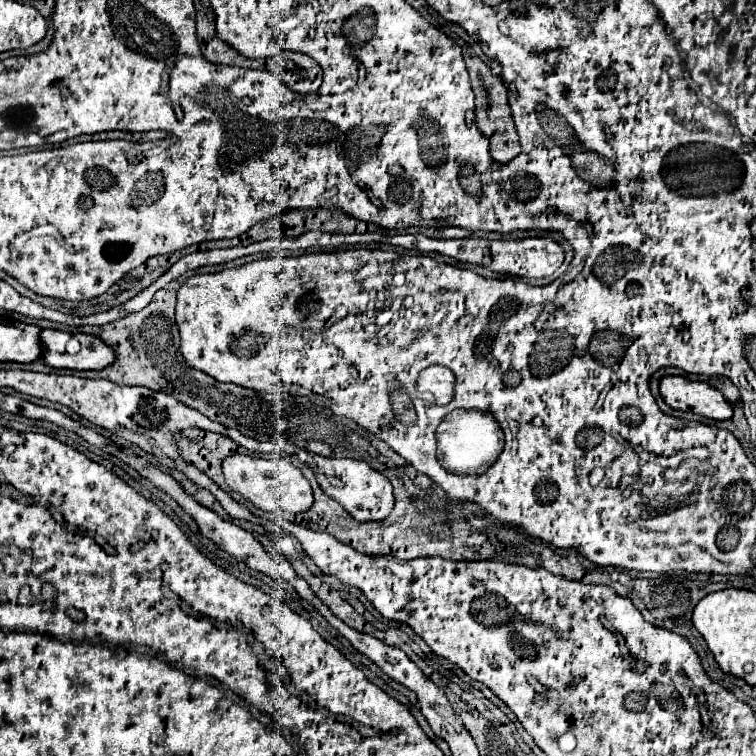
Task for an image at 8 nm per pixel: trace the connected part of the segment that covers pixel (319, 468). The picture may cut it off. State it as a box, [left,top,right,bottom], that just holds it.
[291,448,394,521]

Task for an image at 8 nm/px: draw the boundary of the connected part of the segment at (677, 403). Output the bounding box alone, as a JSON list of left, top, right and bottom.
[660,375,734,421]

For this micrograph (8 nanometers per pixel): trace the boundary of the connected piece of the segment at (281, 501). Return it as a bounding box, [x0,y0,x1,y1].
[224,455,312,515]

